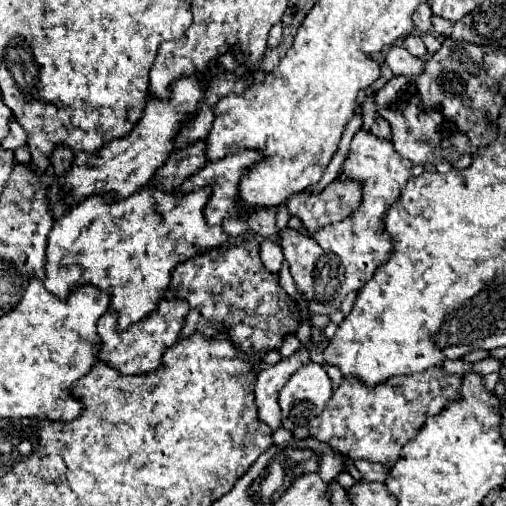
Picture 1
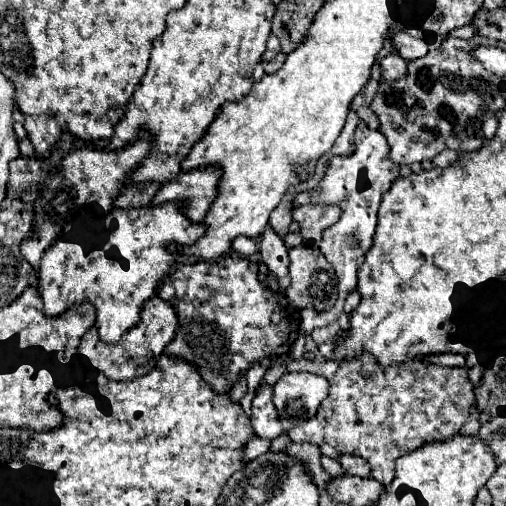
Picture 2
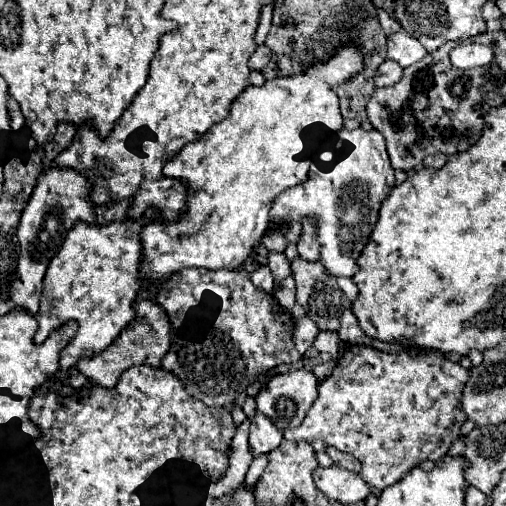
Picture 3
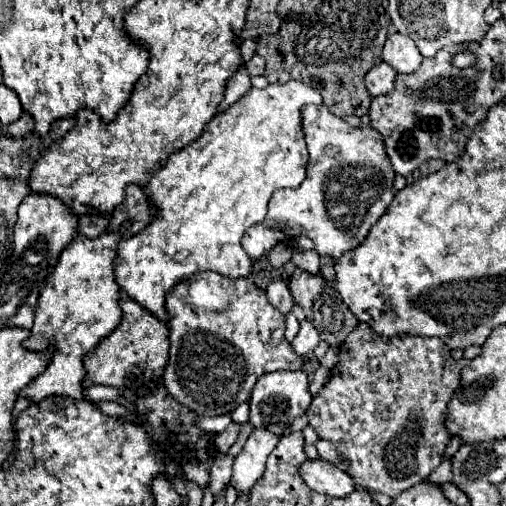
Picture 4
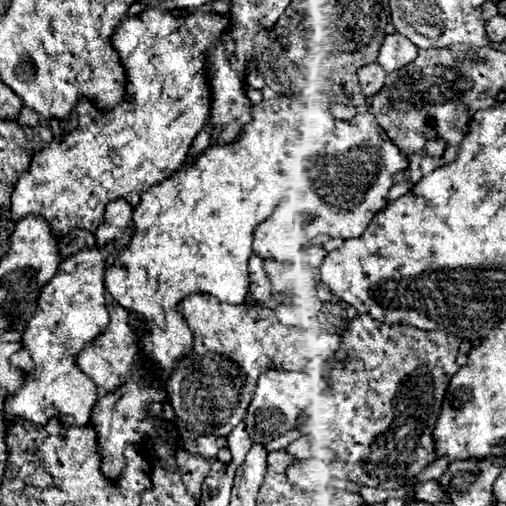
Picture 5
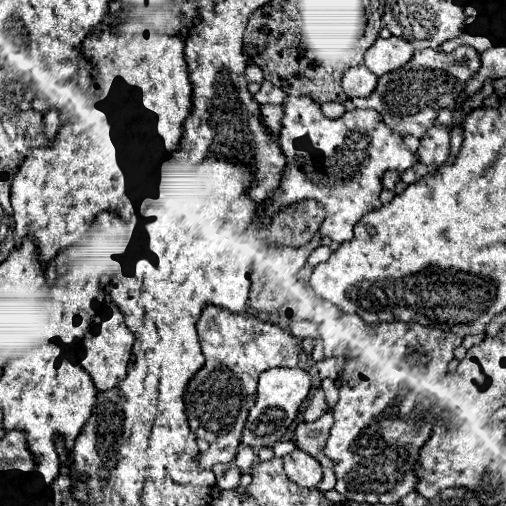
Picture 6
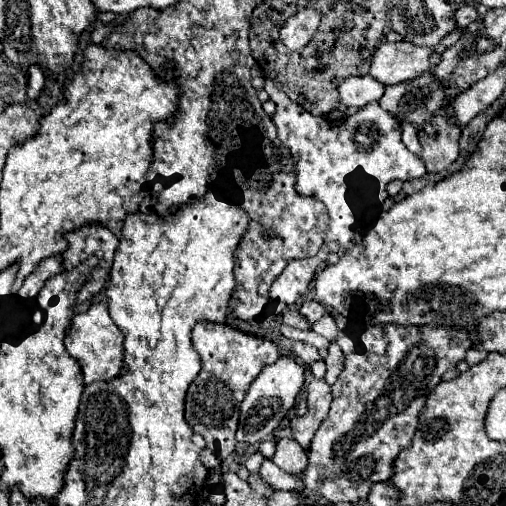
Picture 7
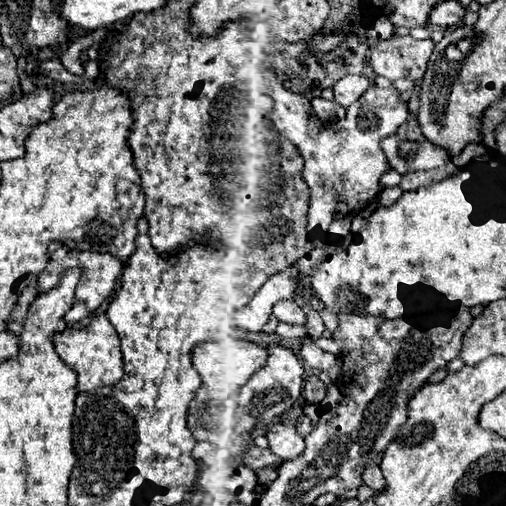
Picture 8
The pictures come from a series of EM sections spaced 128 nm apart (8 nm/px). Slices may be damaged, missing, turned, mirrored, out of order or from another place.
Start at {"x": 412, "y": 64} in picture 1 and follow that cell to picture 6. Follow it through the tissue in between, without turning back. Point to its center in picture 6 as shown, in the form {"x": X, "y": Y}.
{"x": 358, "y": 82}

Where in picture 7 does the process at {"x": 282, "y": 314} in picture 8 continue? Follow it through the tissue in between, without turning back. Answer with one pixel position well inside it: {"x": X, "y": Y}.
{"x": 291, "y": 317}

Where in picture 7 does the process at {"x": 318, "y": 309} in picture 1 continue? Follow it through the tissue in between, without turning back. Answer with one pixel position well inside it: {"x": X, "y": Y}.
{"x": 346, "y": 164}

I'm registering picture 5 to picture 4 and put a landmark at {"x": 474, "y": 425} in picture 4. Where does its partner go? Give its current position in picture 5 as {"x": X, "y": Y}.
{"x": 474, "y": 419}

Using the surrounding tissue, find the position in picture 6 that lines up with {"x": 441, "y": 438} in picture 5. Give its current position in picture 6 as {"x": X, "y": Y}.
{"x": 447, "y": 448}

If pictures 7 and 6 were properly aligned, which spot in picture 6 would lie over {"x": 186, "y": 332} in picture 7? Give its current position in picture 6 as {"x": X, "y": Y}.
{"x": 192, "y": 337}

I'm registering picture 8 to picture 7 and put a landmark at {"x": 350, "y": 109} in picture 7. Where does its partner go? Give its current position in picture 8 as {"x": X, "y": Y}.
{"x": 351, "y": 101}

